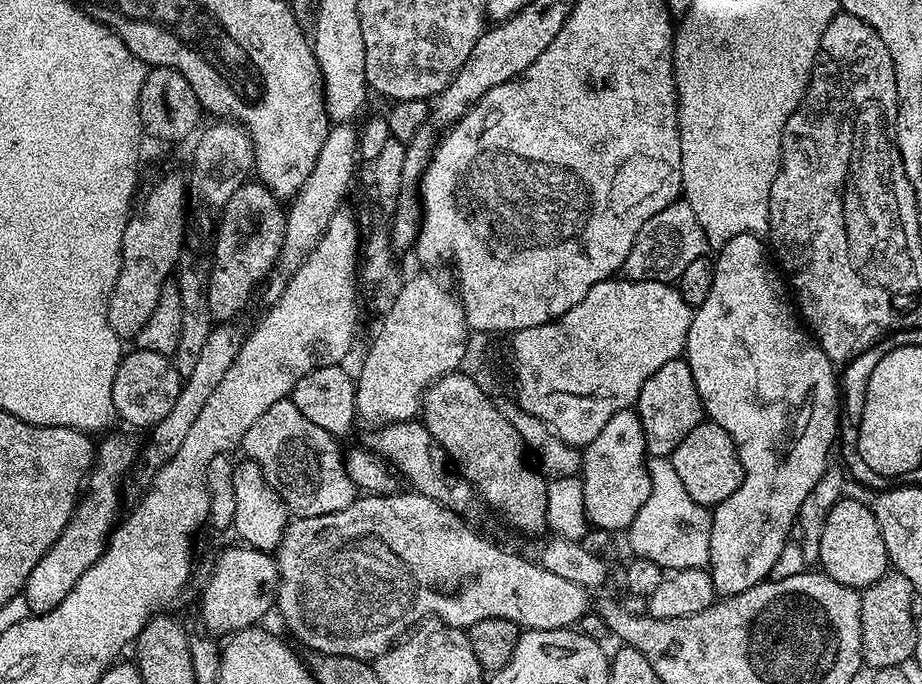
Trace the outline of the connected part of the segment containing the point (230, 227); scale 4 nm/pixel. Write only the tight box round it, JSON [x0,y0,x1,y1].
[208,182,286,322]

